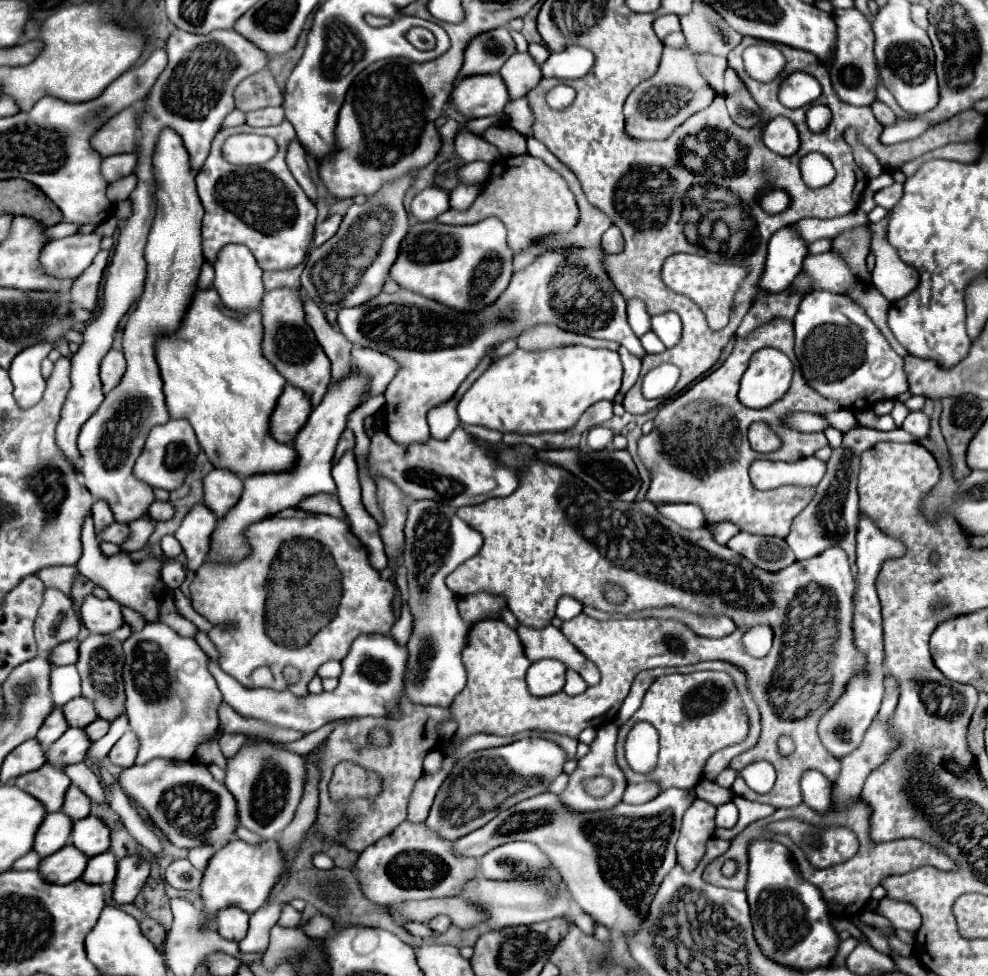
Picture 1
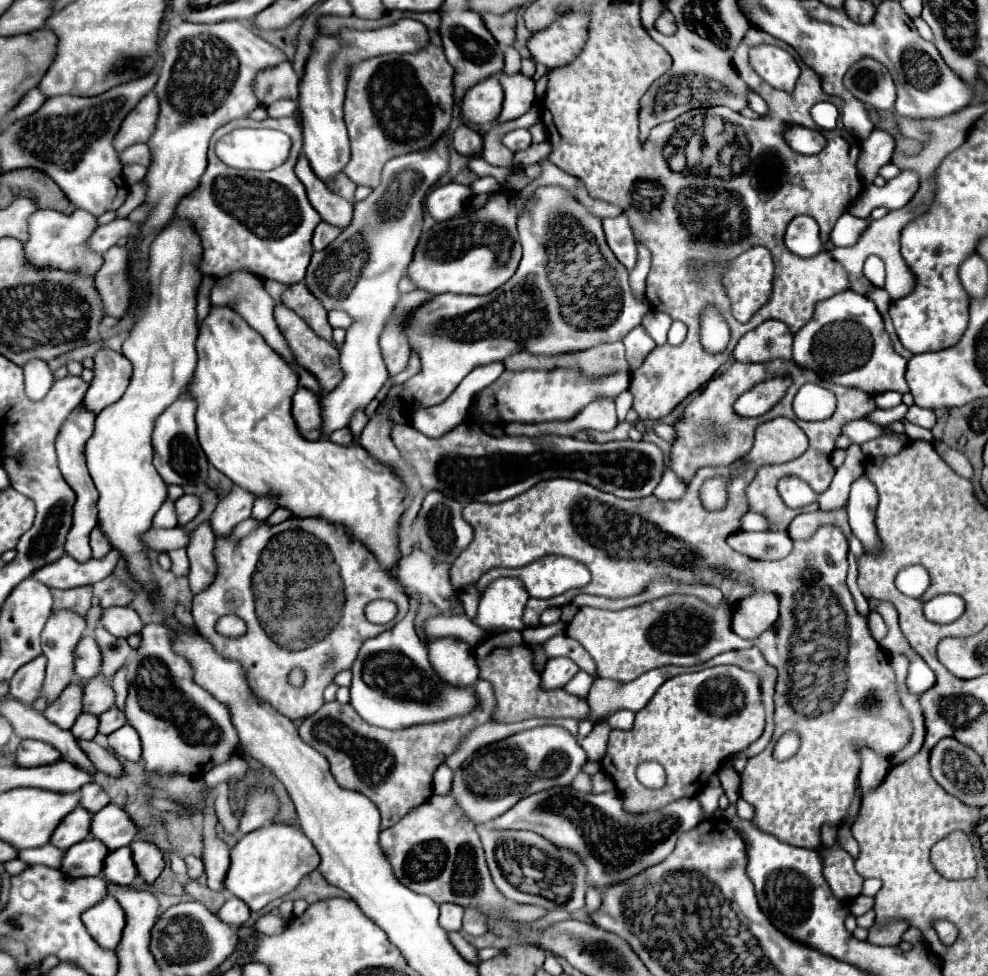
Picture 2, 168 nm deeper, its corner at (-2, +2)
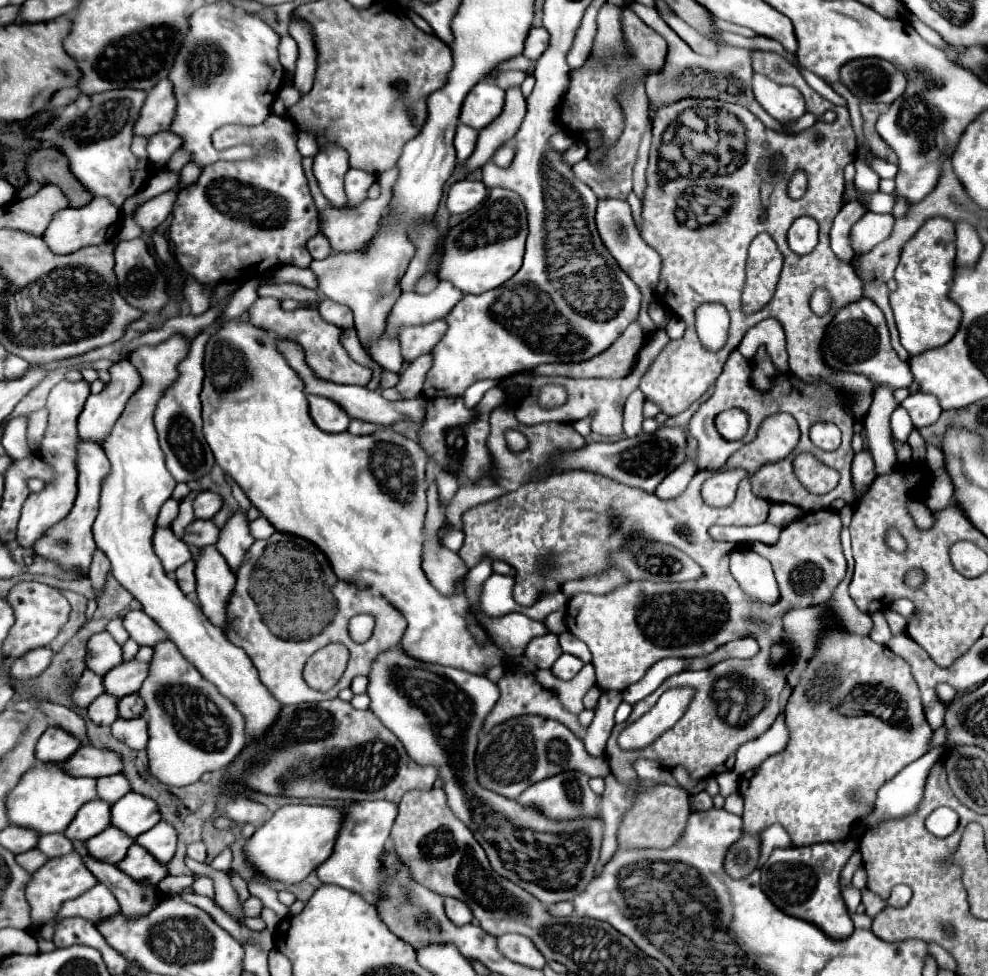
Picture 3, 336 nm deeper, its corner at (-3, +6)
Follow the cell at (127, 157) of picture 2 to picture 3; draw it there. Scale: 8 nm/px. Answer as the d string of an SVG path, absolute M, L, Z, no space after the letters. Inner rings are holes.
M171 131L155 133L153 137L149 137L147 157L153 167L163 167L181 145L183 145L183 139Z

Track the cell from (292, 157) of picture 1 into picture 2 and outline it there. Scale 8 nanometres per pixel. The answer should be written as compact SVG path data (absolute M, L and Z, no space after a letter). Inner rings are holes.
M304 155L298 157L296 163L296 175L300 177L300 181L306 187L306 193L312 207L322 215L322 221L336 225L340 229L350 225L352 219L352 203L348 203L346 199L334 195L324 181L320 181L320 177L316 177L316 173L310 169L308 159Z

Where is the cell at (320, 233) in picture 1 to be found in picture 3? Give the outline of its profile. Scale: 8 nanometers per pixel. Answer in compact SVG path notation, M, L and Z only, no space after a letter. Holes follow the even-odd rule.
M315 235L307 241L307 251L313 259L323 259L323 257L329 257L331 255L331 245L329 245L329 239L323 237L323 235Z

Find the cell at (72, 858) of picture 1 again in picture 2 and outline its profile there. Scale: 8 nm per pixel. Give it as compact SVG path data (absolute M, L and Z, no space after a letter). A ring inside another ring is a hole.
M86 839L78 845L72 845L64 857L60 871L68 877L90 877L100 875L104 857L108 855L106 845L102 845L98 839Z

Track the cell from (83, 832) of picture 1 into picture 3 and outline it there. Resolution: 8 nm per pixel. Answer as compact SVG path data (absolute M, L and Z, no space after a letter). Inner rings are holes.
M129 791L111 809L111 823L131 837L137 837L159 823L159 807L149 797Z

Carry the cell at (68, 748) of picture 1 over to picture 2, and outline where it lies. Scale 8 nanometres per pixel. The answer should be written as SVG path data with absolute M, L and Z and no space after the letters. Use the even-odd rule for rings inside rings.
M82 713L70 731L76 741L92 741L94 735L98 733L98 717L90 713Z

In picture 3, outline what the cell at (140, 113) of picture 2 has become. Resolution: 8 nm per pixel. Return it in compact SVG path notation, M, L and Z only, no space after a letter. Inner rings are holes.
M169 79L159 81L145 99L145 105L141 109L141 117L135 123L135 135L155 135L159 131L165 131L171 127L171 121L175 117L175 93Z

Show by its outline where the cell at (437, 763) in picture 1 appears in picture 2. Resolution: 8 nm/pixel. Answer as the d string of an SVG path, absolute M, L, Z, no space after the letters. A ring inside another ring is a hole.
M442 763L433 774L432 790L434 795L445 795L450 792L453 779L452 770Z

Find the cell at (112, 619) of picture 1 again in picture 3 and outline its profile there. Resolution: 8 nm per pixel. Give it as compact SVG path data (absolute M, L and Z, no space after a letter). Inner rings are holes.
M129 611L123 619L123 625L139 645L155 647L159 641L169 639L167 633L143 611Z

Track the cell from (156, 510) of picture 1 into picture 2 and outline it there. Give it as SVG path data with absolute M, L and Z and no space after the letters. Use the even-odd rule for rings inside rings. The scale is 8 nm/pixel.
M182 495L180 499L174 501L174 509L176 509L180 525L184 525L200 511L200 499L196 495Z

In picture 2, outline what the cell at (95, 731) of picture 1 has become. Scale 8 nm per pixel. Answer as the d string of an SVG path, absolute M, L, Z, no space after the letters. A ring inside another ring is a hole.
M116 707L108 709L108 711L106 711L106 713L102 713L98 719L100 719L98 731L100 731L102 735L110 735L112 731L120 729L120 727L126 723L126 721L124 721L124 713L122 713L120 709L116 709Z

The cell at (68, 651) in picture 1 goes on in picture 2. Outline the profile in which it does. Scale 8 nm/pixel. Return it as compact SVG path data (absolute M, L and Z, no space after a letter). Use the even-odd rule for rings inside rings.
M84 635L82 641L78 641L78 649L74 649L74 667L78 679L92 679L98 675L100 669L100 649L96 645L96 639L92 635Z

